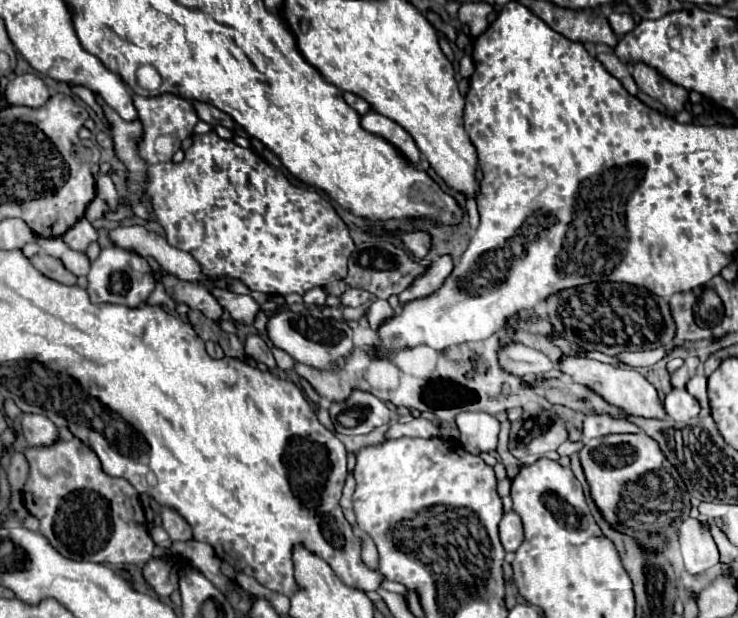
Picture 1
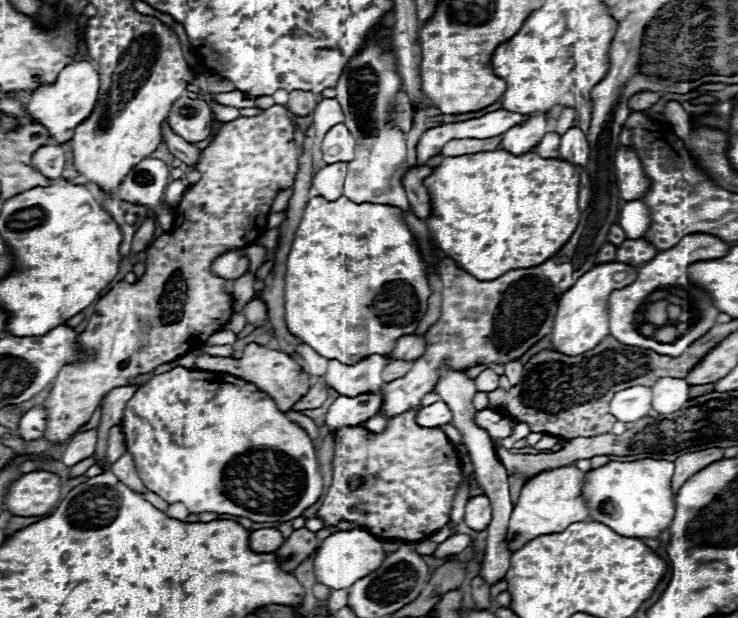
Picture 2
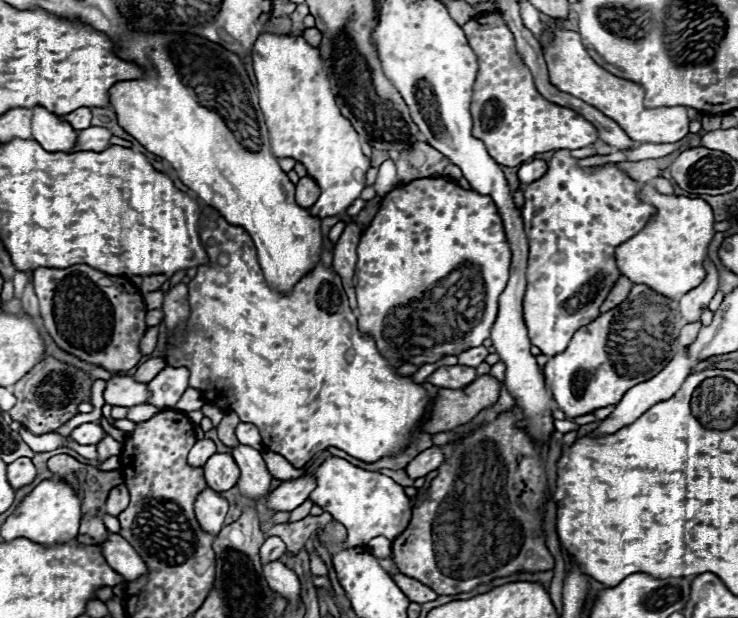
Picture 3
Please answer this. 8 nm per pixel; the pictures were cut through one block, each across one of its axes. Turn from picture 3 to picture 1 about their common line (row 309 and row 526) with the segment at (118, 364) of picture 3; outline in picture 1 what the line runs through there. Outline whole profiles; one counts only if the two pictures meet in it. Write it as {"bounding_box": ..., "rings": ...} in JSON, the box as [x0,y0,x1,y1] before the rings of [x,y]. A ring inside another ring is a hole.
{"bounding_box":[22,438,154,564],"rings":[[[78,438],[70,442],[56,440],[50,446],[26,448],[24,452],[30,474],[26,486],[22,490],[22,500],[26,510],[40,520],[40,532],[46,540],[66,558],[70,560],[86,560],[98,564],[146,564],[152,558],[154,540],[148,534],[144,510],[134,486],[130,486],[124,478],[106,476],[98,456]]]}

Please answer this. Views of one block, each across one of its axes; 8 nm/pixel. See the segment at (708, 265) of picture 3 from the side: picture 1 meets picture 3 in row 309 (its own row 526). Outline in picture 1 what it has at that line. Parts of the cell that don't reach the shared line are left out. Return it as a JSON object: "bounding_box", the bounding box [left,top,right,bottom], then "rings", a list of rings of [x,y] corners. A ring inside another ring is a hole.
{"bounding_box":[680,518,720,574],"rings":[[[686,518],[680,526],[680,548],[686,572],[700,574],[720,562],[720,554],[710,530],[696,518]]]}

